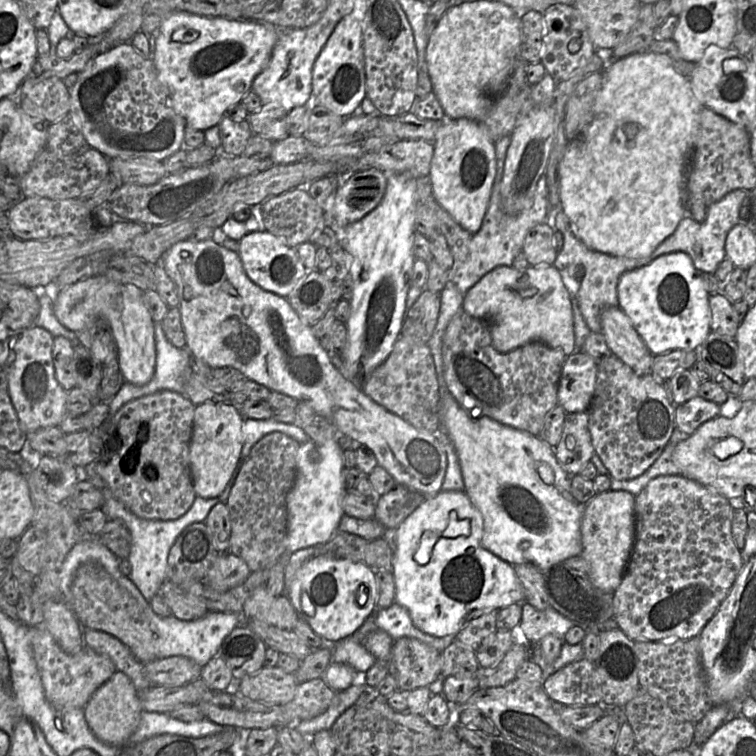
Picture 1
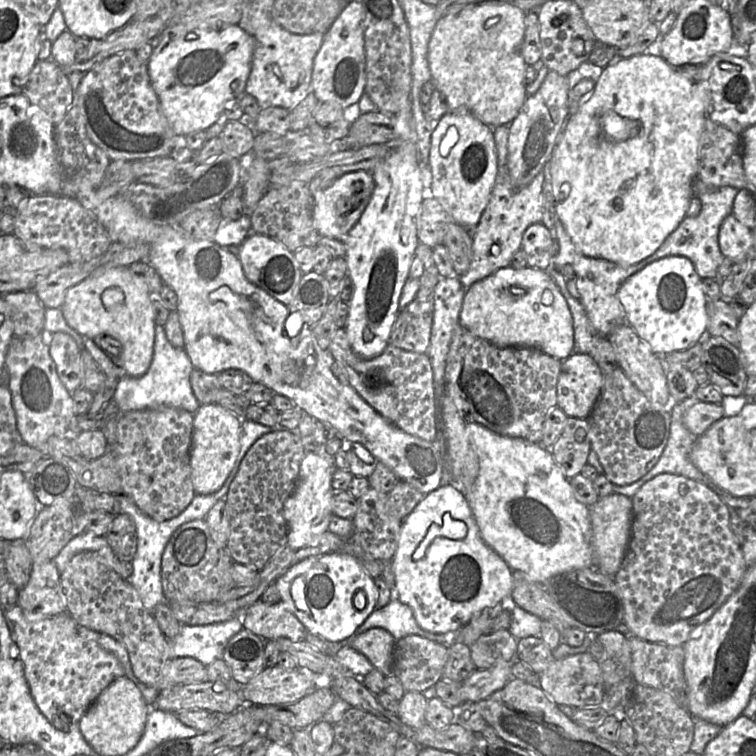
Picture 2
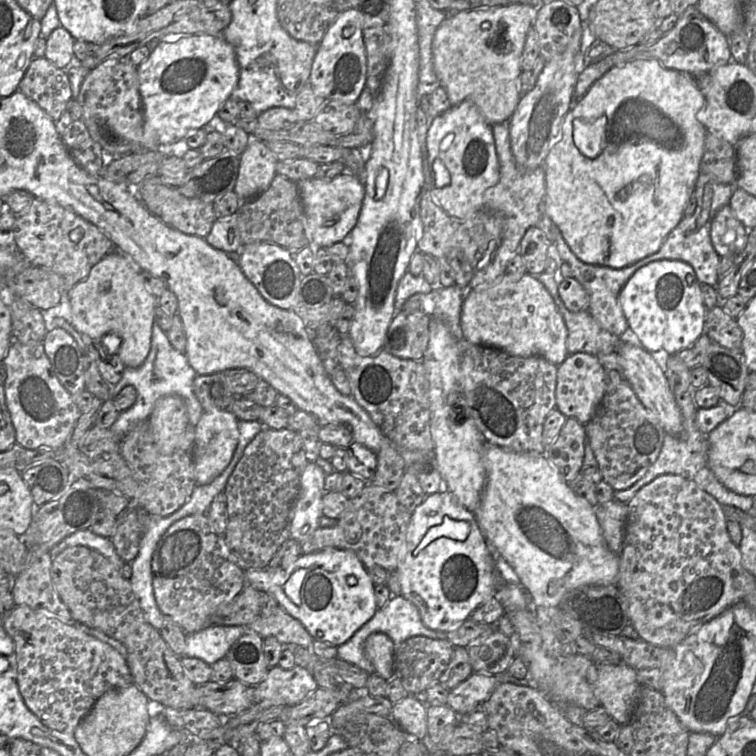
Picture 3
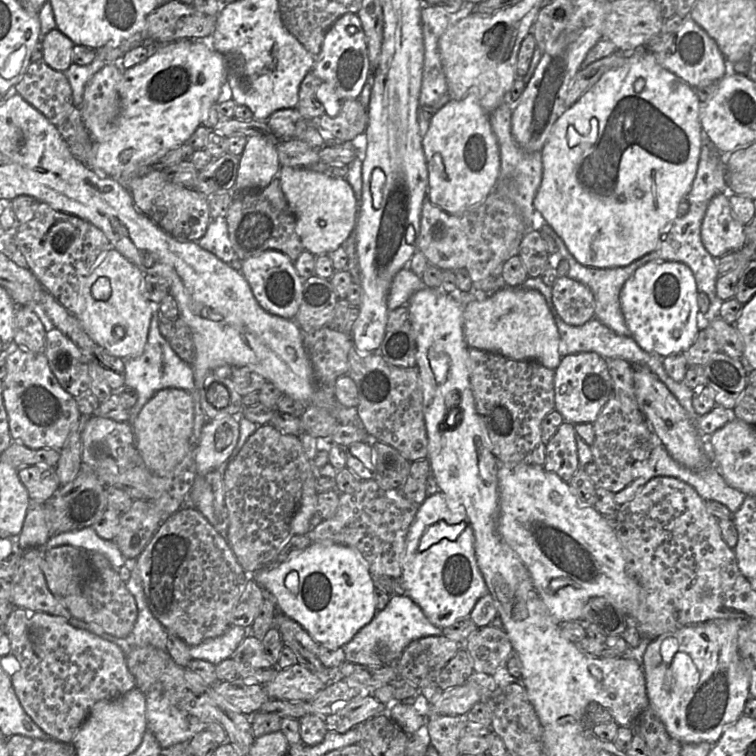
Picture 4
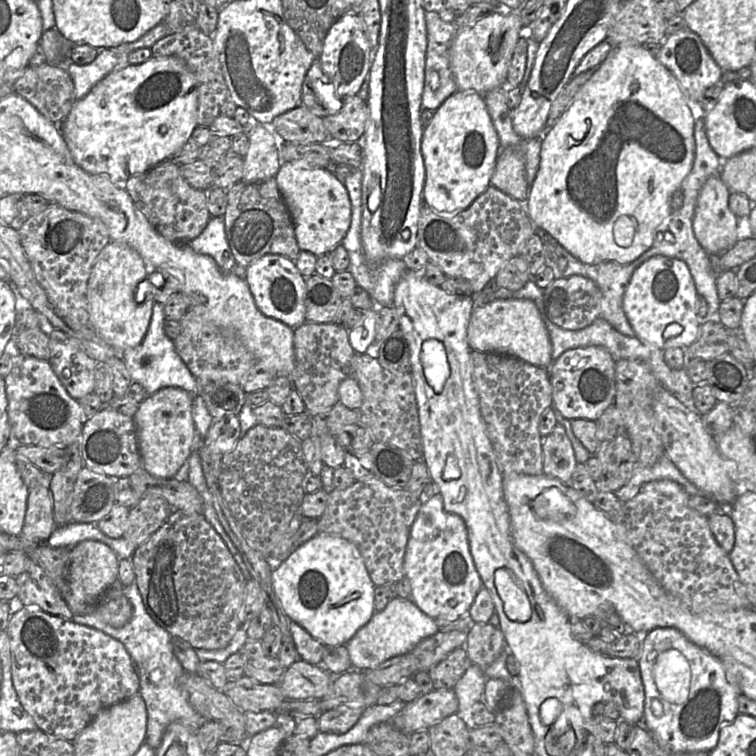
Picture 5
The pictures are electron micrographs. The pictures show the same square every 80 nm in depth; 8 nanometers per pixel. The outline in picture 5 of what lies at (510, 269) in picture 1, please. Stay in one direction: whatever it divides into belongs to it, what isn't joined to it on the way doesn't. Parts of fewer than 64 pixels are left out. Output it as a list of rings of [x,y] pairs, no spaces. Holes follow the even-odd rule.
[[[497,299],[476,305],[468,324],[467,340],[472,350],[515,357],[546,369],[553,363],[549,333],[540,311],[529,299]]]

